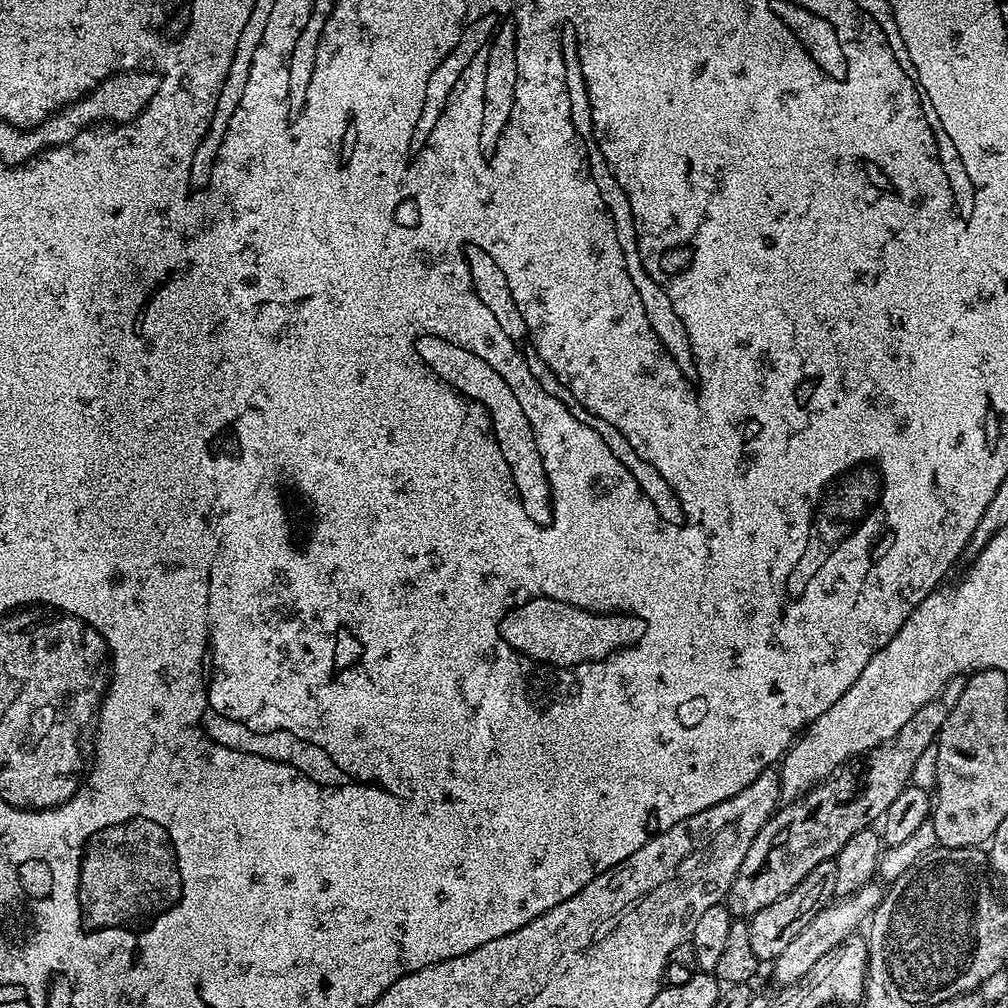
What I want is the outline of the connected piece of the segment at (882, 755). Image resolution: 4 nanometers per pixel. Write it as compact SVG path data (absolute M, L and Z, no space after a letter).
M966 679L948 680L940 693L930 698L930 702L926 702L926 706L922 706L922 710L918 710L918 714L914 714L914 718L910 718L910 722L906 722L902 730L898 730L895 738L874 746L859 758L849 759L848 763L840 765L835 774L804 793L799 800L785 803L773 812L764 828L758 830L754 842L750 842L750 850L746 850L746 858L742 858L742 866L726 897L733 917L750 918L758 910L770 906L770 902L778 902L778 898L790 894L790 890L794 890L794 886L798 886L798 882L802 882L802 878L806 878L806 874L810 874L810 870L814 870L818 862L835 860L842 846L846 846L846 842L850 842L850 838L854 838L858 830L873 827L883 817L884 812L890 810L890 802L894 802L894 798L898 798L898 794L912 784L918 758L922 758L926 746L936 743L936 735L942 730L946 718L950 718L950 710L954 710L962 690L966 690Z

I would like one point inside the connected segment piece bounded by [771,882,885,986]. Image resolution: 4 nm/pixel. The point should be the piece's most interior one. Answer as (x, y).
(834, 922)

